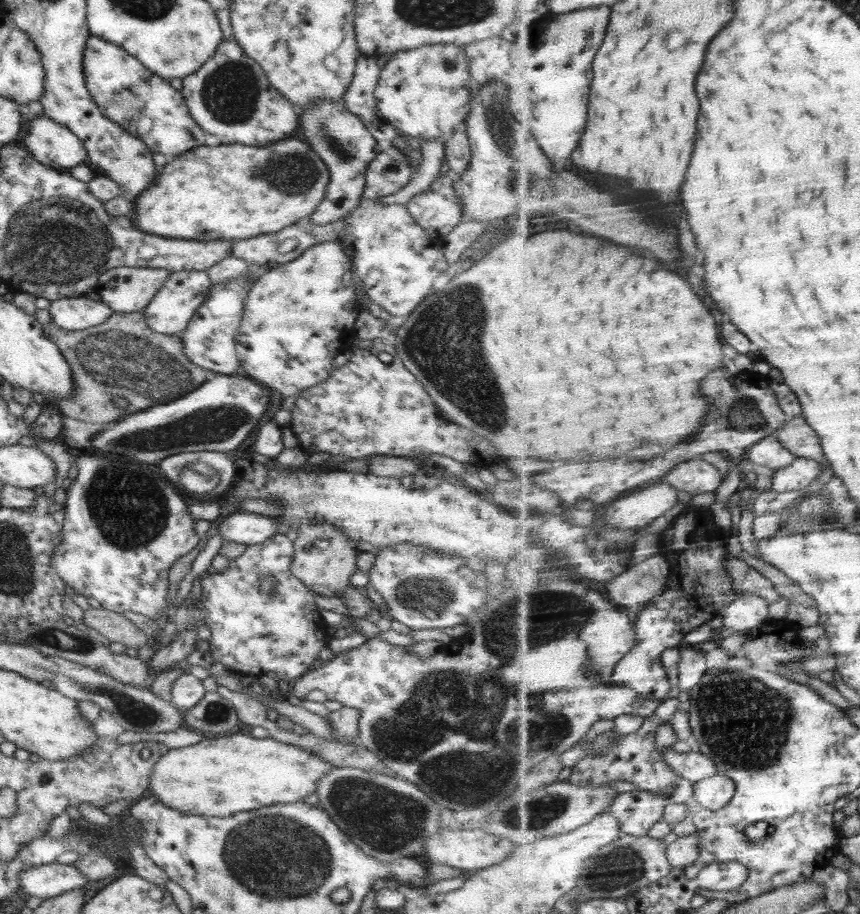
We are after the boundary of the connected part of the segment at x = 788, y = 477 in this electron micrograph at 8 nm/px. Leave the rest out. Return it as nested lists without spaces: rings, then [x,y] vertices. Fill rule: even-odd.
[[[799,457],[791,466],[776,470],[773,489],[778,492],[804,490],[822,474],[818,460]]]

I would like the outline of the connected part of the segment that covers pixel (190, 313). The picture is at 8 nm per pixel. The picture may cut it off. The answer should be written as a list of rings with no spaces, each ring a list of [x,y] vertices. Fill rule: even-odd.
[[[180,271],[170,274],[170,278],[160,286],[150,304],[142,310],[146,324],[160,334],[180,334],[186,330],[188,322],[196,315],[198,306],[208,298],[213,282],[206,271]]]

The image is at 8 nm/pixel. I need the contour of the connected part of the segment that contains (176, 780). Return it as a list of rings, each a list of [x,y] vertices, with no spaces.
[[[244,729],[232,735],[207,738],[192,746],[169,748],[168,752],[160,755],[154,763],[148,788],[156,798],[160,798],[162,804],[172,810],[184,814],[226,818],[232,814],[256,810],[260,806],[272,806],[276,802],[286,804],[302,801],[305,796],[316,792],[318,779],[324,777],[328,769],[332,769],[332,766],[312,752],[306,752],[292,744],[276,742],[274,738],[252,737],[248,729]]]

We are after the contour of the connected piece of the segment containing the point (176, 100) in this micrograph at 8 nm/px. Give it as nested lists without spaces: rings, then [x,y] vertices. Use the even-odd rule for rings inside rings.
[[[91,36],[83,51],[83,73],[86,88],[102,113],[128,133],[142,139],[153,153],[173,158],[204,145],[206,133],[190,116],[180,91],[120,46]]]

